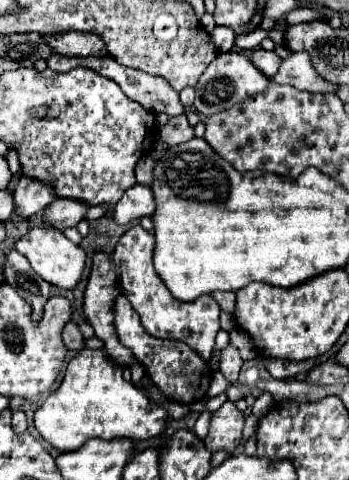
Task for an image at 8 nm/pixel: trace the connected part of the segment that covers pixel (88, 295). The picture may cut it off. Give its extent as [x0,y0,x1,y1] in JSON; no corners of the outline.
[84,251,136,367]

